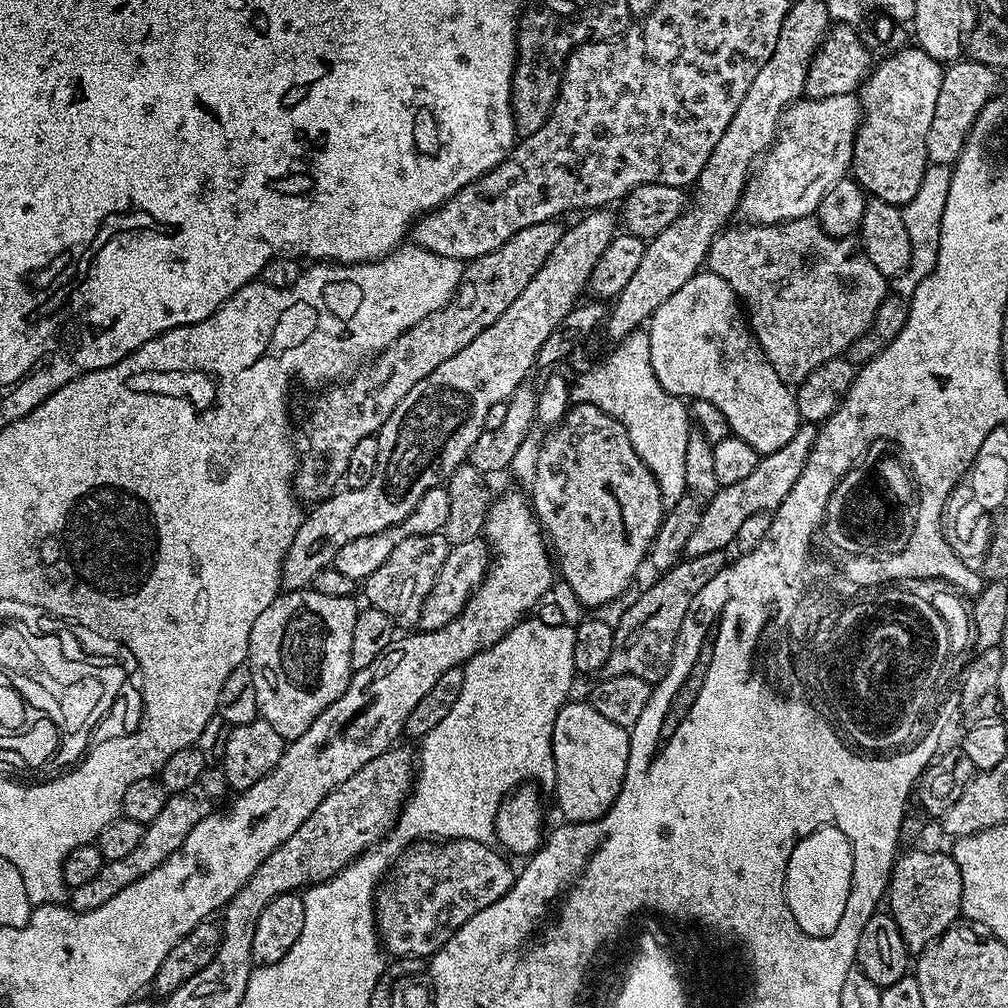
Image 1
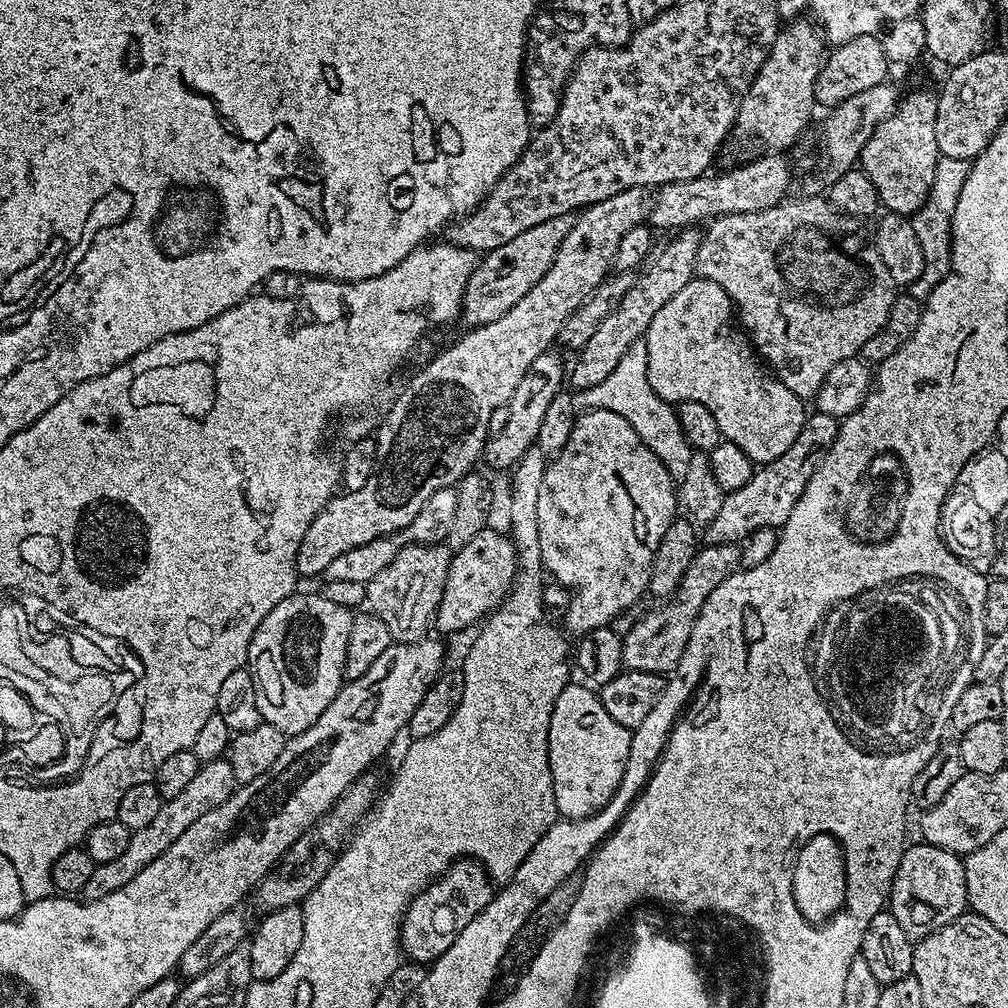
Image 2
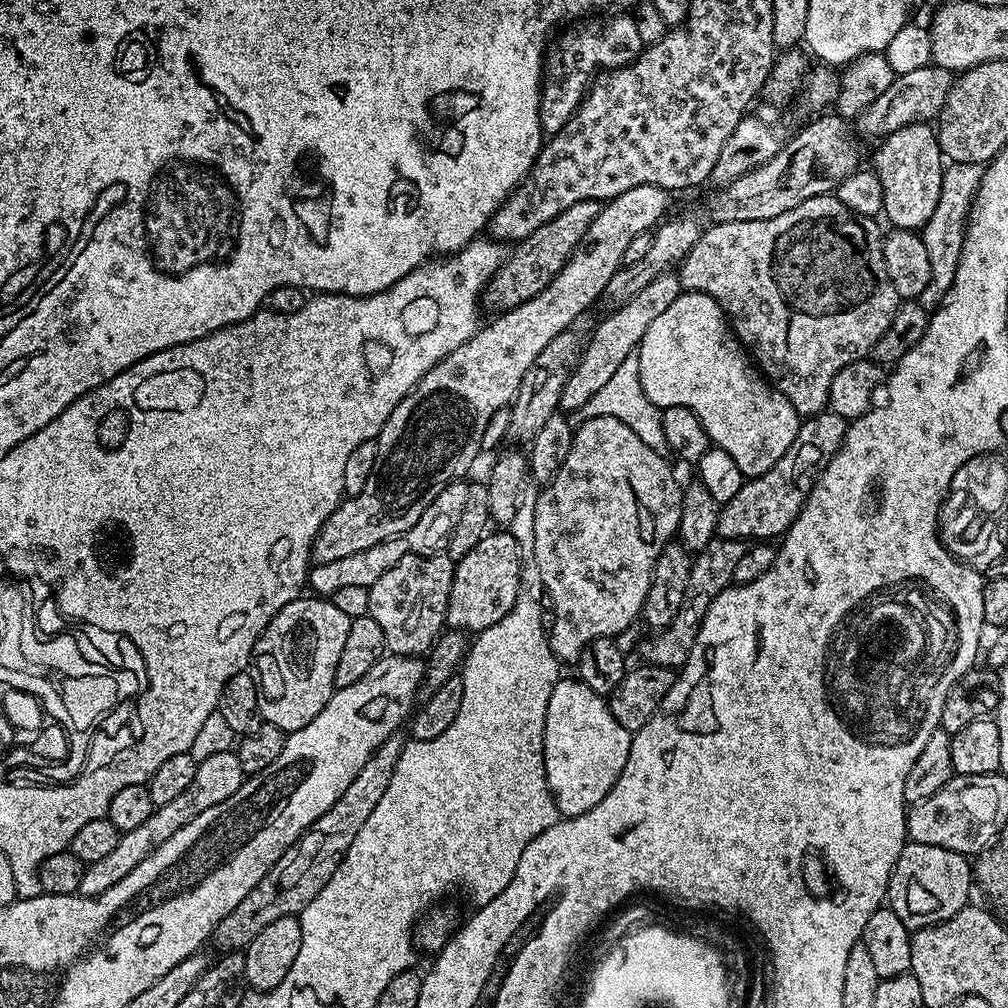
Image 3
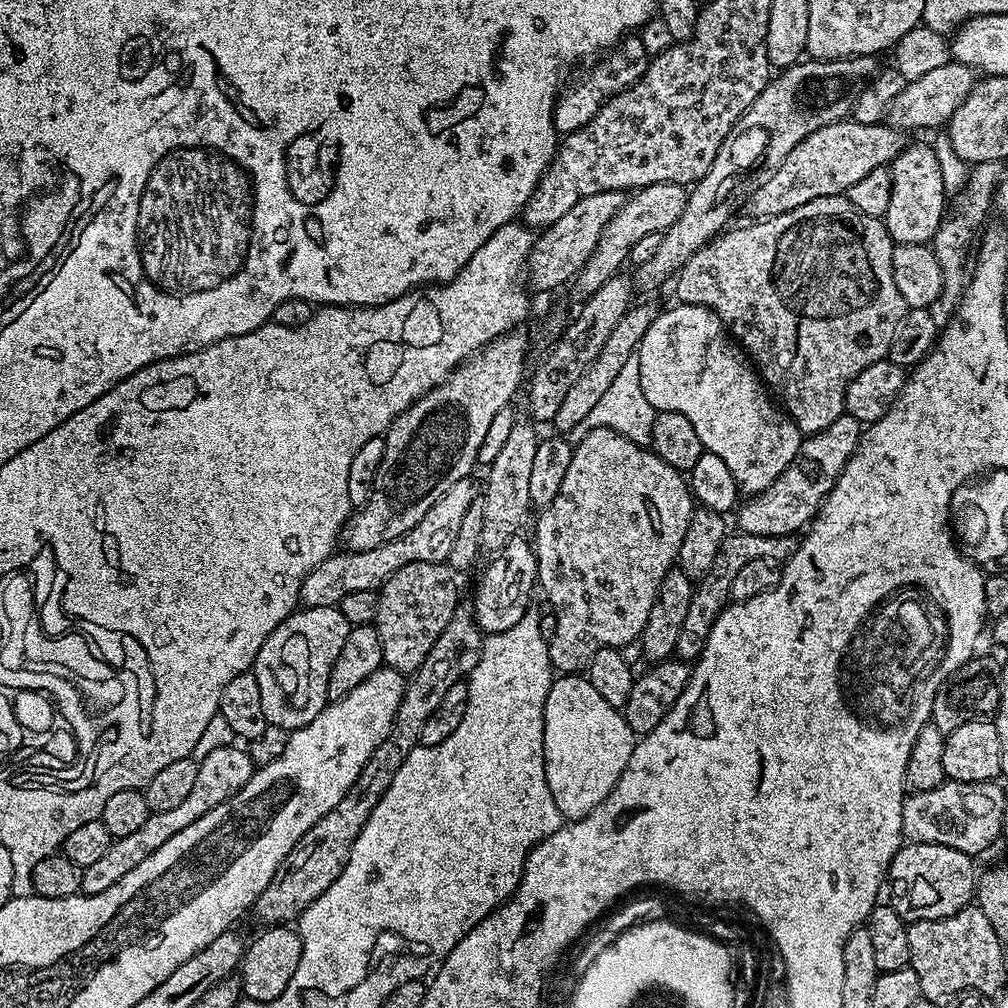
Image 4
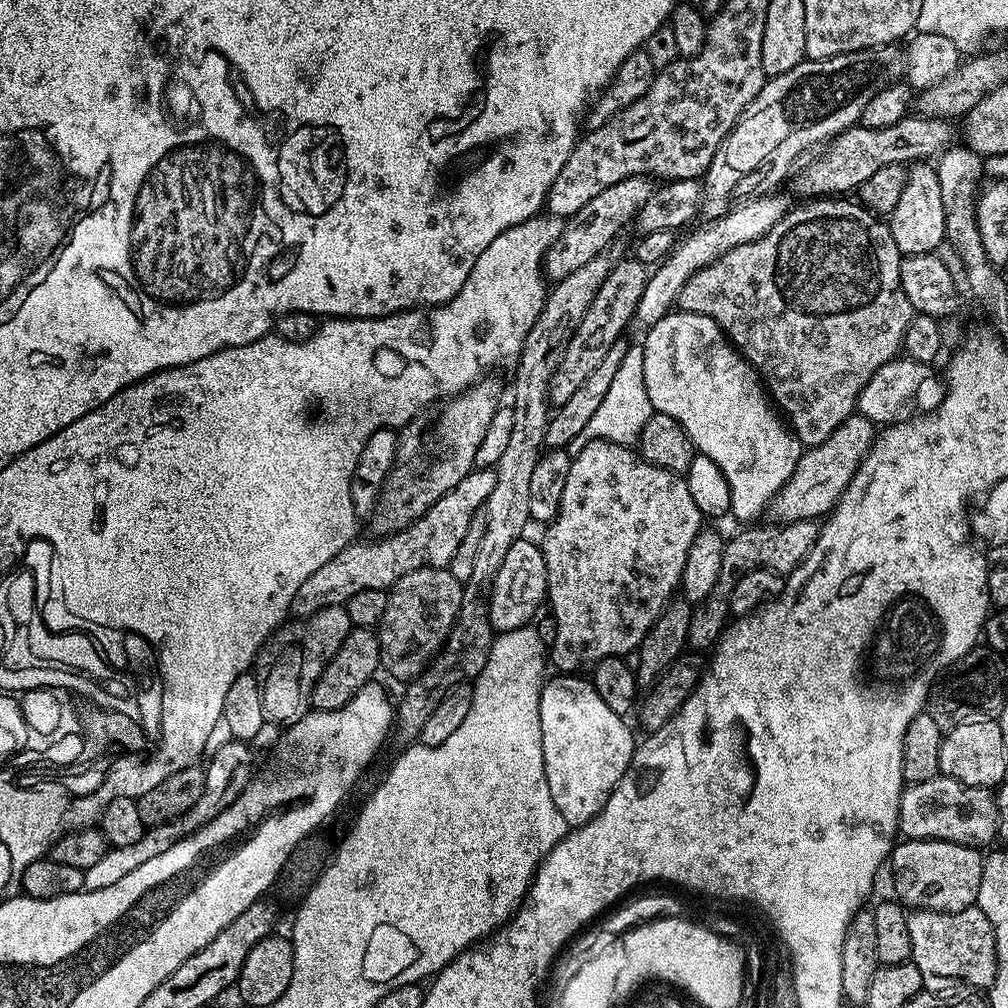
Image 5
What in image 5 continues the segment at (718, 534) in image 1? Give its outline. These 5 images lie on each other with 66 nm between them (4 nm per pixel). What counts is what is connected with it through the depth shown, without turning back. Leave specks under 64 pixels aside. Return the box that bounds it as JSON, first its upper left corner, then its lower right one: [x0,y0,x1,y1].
[766,414,874,525]

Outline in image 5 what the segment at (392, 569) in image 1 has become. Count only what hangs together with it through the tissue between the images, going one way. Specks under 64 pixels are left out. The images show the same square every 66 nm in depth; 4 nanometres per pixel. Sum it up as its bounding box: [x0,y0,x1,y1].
[380,568,462,682]

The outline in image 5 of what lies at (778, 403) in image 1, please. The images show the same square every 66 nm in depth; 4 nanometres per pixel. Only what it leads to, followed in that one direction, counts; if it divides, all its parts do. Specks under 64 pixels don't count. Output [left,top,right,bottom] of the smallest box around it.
[642,310,802,522]

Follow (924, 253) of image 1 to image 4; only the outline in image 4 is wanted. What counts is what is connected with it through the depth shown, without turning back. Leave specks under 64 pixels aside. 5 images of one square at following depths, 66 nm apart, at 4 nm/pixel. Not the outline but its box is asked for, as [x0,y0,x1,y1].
[930,160,1006,326]

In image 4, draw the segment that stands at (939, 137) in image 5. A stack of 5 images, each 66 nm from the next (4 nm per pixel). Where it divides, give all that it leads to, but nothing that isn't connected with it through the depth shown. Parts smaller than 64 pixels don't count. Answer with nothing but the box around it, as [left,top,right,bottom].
[747,118,906,218]

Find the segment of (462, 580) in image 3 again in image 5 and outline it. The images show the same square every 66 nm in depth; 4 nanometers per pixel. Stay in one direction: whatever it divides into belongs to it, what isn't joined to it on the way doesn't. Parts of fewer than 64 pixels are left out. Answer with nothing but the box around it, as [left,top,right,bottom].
[488,538,548,633]

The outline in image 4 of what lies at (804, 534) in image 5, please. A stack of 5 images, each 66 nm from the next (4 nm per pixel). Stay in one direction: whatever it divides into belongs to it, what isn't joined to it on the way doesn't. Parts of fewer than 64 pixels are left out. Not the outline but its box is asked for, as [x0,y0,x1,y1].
[675,531,798,662]

